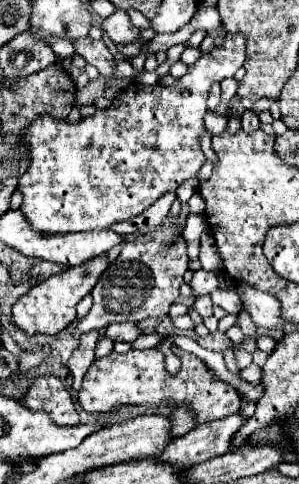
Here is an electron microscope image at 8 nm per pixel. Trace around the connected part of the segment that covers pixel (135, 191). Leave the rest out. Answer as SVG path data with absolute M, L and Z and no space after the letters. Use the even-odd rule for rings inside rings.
M226 35L224 39L224 45L218 49L214 47L210 53L202 53L202 57L190 65L190 73L184 75L182 79L176 81L176 87L162 87L162 85L140 85L136 83L134 89L130 91L122 91L120 97L116 97L116 105L112 105L110 109L98 109L92 117L86 117L82 119L80 123L66 123L66 121L56 121L52 119L50 115L42 115L38 117L36 121L32 121L32 125L26 129L24 137L22 137L22 143L28 147L30 151L30 167L28 171L20 177L20 185L18 189L22 191L24 195L24 203L22 203L22 211L26 215L26 219L30 221L30 225L40 231L40 233L76 233L76 231L92 231L92 229L108 229L112 223L116 221L128 221L136 215L140 215L144 209L148 209L156 199L160 199L164 193L170 193L170 191L176 191L184 181L192 179L198 175L200 167L204 165L204 153L200 149L200 135L206 131L204 127L204 115L208 111L206 107L206 99L208 99L208 91L212 87L212 83L216 81L222 81L224 77L232 77L242 65L244 65L244 59L246 59L246 39L242 35Z

